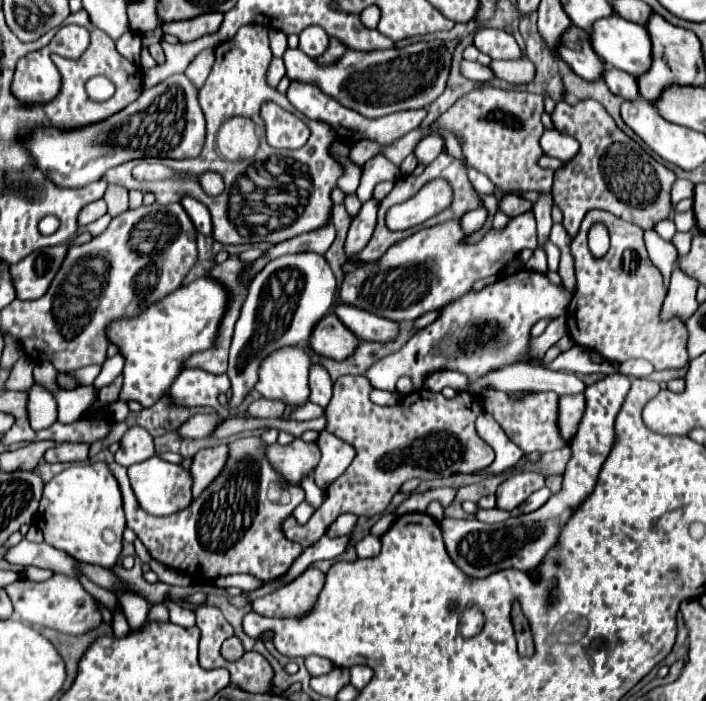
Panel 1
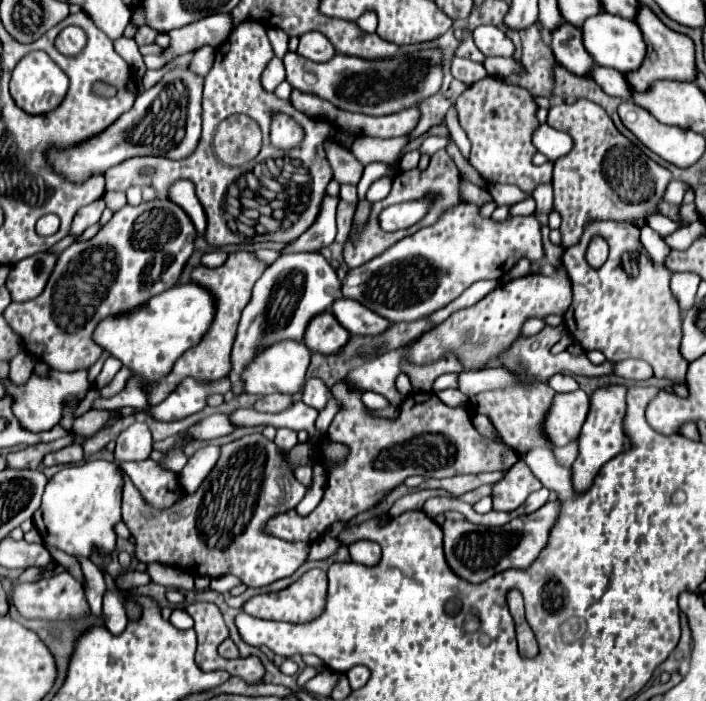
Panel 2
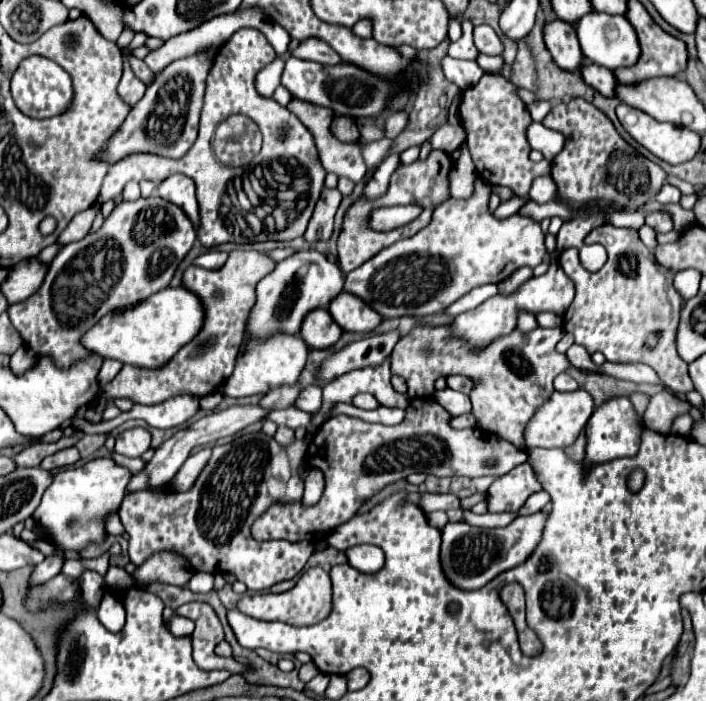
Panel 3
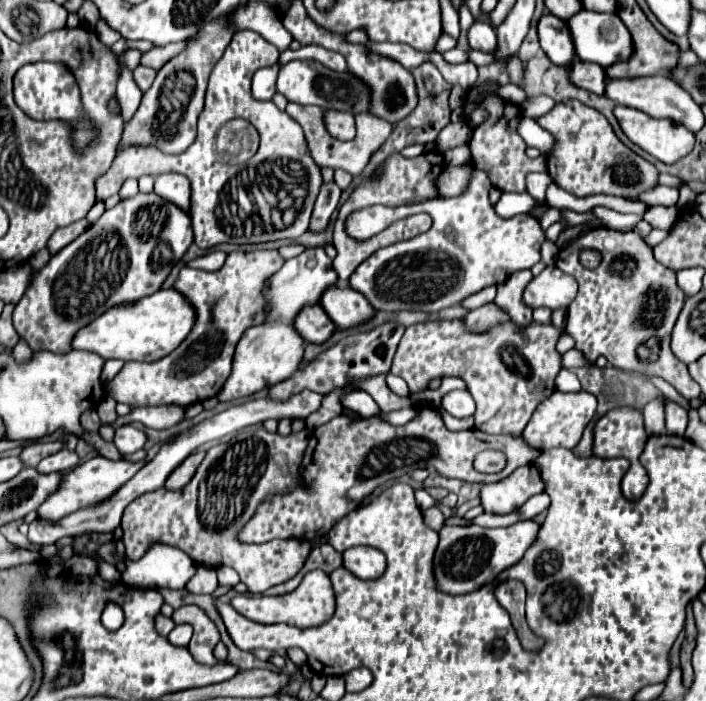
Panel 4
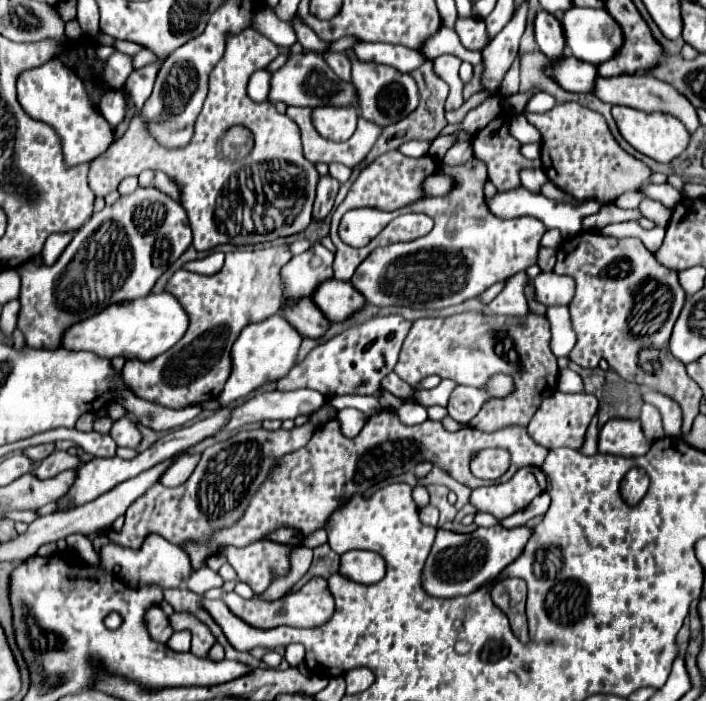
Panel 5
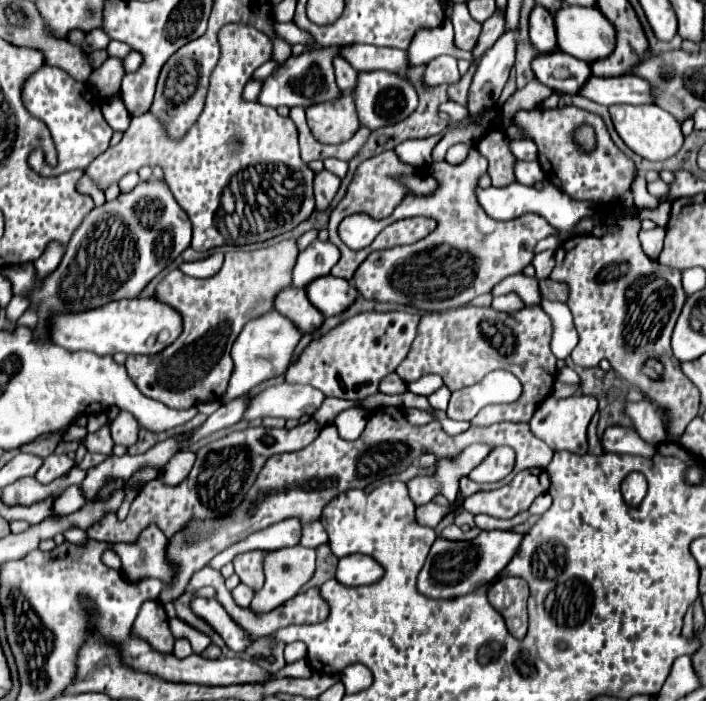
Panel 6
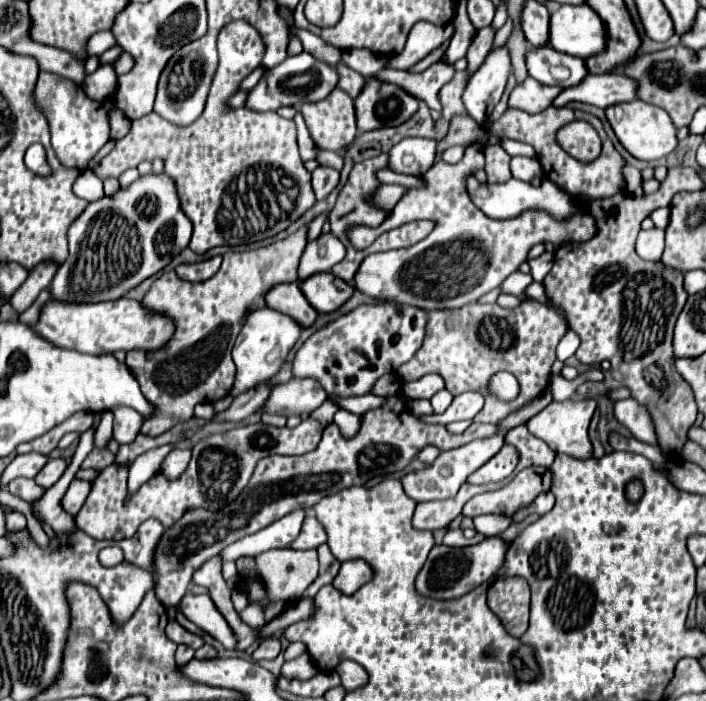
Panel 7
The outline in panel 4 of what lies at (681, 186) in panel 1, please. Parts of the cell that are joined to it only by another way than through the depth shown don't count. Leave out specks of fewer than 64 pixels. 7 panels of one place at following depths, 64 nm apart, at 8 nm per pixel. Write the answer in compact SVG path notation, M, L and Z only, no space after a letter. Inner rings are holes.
M656 186L654 190L648 190L644 196L638 196L636 202L676 206L676 202L678 202L678 190L676 188L670 188L670 186Z

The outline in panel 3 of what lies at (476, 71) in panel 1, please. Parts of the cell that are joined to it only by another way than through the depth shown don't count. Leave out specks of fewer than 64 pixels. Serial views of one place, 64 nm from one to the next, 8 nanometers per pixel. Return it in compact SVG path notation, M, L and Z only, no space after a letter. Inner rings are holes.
M444 56L440 64L444 76L462 90L476 84L484 74L484 70L474 60L452 60L450 56Z

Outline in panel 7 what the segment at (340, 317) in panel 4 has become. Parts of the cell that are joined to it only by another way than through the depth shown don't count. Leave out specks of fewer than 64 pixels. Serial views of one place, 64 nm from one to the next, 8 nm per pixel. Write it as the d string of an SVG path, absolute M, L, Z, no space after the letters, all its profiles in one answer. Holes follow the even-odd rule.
M318 272L316 276L308 276L308 280L298 280L298 284L318 312L334 312L352 296L352 286L330 272Z

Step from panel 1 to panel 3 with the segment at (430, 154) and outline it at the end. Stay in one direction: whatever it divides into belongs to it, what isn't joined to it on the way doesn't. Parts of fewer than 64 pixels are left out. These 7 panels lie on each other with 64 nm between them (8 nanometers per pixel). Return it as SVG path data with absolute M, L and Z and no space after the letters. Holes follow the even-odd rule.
M444 124L440 130L436 130L436 134L430 138L432 142L432 148L434 150L444 150L444 152L454 152L462 142L466 140L466 132L464 132L464 126L458 124L458 126L450 126L450 124Z

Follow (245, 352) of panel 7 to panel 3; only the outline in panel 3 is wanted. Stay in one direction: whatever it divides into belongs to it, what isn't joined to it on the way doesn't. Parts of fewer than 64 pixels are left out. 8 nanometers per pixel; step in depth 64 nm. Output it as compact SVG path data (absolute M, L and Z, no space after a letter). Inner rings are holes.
M272 336L272 340L258 340L256 344L248 344L248 352L244 356L238 354L232 376L224 382L224 396L242 398L252 394L266 394L270 388L282 384L294 384L300 378L300 372L306 364L308 346L300 336Z

